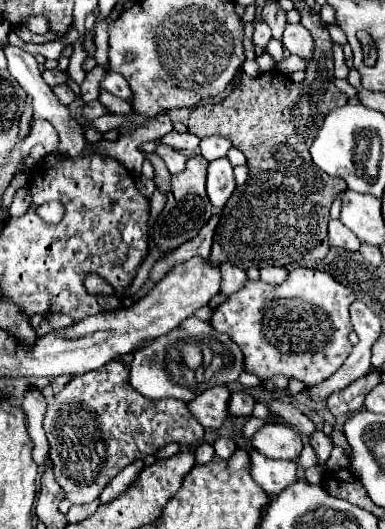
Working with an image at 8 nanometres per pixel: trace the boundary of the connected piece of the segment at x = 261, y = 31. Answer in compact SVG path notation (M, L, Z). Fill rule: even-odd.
M255 19L253 21L253 43L265 49L269 39L271 39L271 29L267 27L267 23L263 19Z

